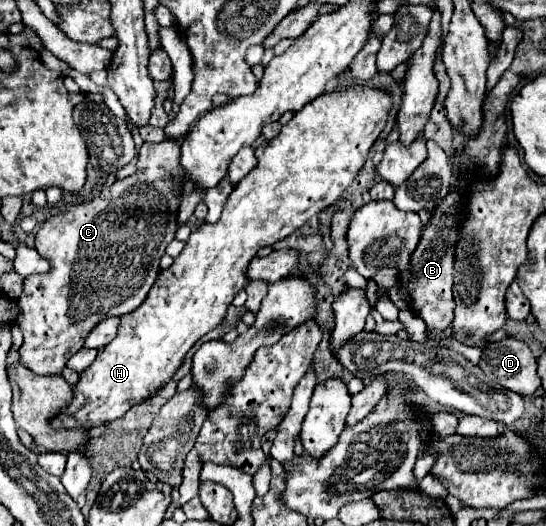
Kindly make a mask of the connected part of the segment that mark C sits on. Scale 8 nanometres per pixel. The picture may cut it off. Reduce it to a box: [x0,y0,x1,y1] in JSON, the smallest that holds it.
[17,140,183,376]

